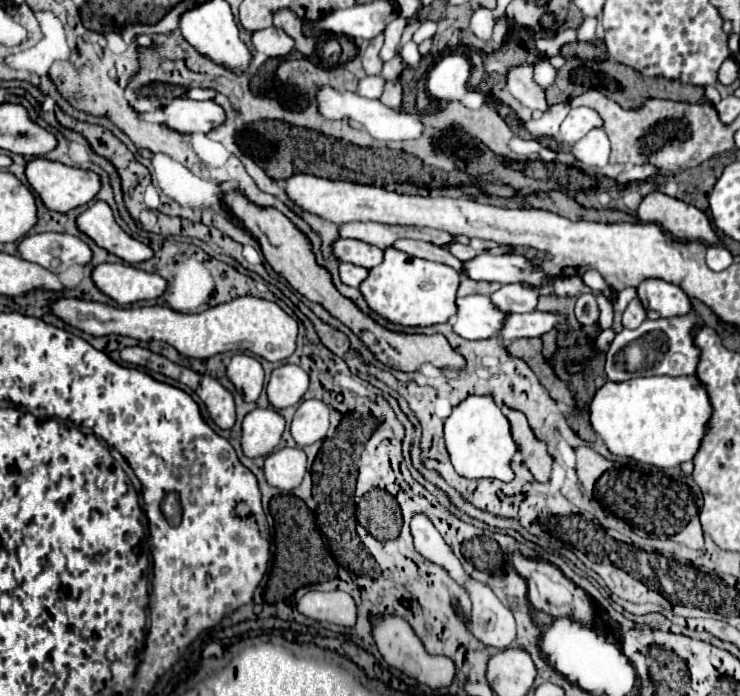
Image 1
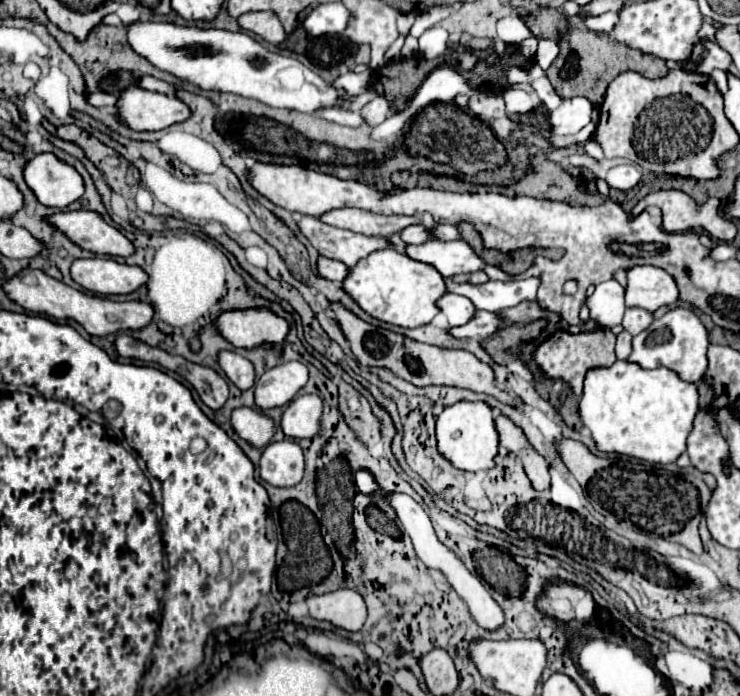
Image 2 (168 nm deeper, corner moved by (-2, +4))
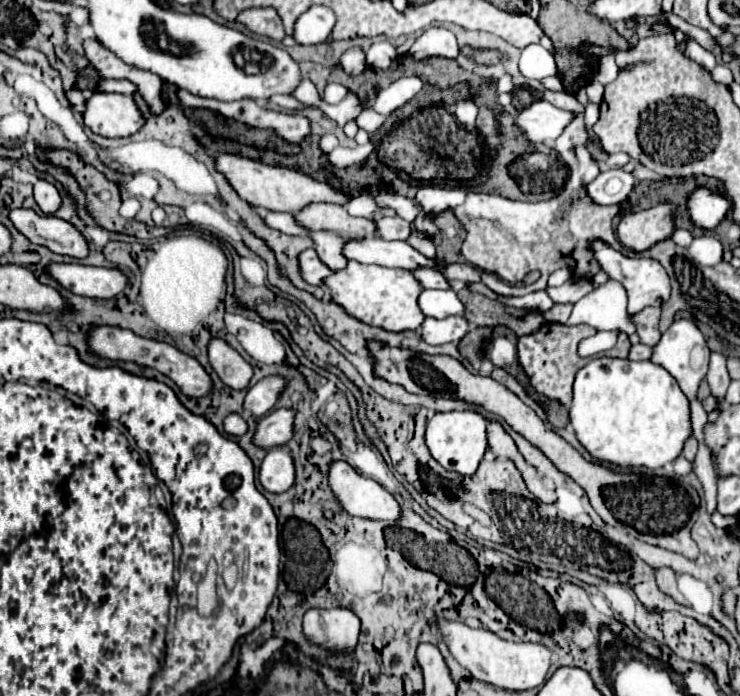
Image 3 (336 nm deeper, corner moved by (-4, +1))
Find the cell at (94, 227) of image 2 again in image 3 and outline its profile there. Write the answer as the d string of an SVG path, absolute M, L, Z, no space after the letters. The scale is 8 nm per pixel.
M13 209L9 219L31 243L43 245L53 253L69 257L87 257L89 247L83 235L67 221L55 215L37 215L31 209Z

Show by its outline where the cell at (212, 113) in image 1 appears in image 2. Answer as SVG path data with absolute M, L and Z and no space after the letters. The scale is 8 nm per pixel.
M131 86L119 96L117 116L133 130L163 130L185 122L191 116L191 108L177 96Z

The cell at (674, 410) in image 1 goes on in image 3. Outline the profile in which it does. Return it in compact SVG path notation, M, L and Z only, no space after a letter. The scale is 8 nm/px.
M597 357L577 371L569 423L575 429L575 437L591 457L619 467L663 467L665 463L671 463L681 455L683 443L691 435L689 399L681 391L679 383L661 365L655 365L651 361L613 357Z

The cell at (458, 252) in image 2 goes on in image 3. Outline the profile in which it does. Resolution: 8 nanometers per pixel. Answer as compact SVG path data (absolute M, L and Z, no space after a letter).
M375 235L345 241L343 255L347 259L355 259L359 263L375 263L375 265L385 265L385 267L409 269L409 271L413 271L421 265L437 269L437 263L443 263L441 259L437 259L437 261L425 259L407 241L385 241Z

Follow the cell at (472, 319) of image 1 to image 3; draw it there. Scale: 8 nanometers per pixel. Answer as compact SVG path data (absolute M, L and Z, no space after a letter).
M423 289L417 303L425 317L445 319L449 315L463 315L463 303L451 289Z

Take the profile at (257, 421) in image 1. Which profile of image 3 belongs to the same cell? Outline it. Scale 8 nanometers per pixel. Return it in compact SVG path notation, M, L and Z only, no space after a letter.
M231 413L227 419L225 419L225 433L229 435L243 435L247 431L247 421L245 417L237 415L237 413Z

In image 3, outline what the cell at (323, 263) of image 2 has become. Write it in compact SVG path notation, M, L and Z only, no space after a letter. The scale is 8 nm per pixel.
M305 249L303 253L299 253L299 271L301 271L301 277L309 283L309 285L321 285L321 281L325 277L329 277L331 269L321 263L321 259L317 257L315 249Z

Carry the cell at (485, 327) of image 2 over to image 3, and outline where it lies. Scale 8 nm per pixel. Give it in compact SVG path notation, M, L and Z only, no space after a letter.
M425 317L421 323L421 339L429 345L443 345L443 343L459 343L461 337L469 331L469 323L465 317L445 317L445 319L431 319Z

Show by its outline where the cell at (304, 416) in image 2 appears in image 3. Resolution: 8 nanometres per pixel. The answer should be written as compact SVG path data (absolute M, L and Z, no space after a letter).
M275 409L257 421L253 433L253 445L261 449L273 449L285 445L293 437L293 409Z

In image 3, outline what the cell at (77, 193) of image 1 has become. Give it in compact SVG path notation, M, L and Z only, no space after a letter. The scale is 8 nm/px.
M37 181L37 185L35 185L35 201L37 201L39 209L45 215L53 215L61 205L61 195L51 183Z

